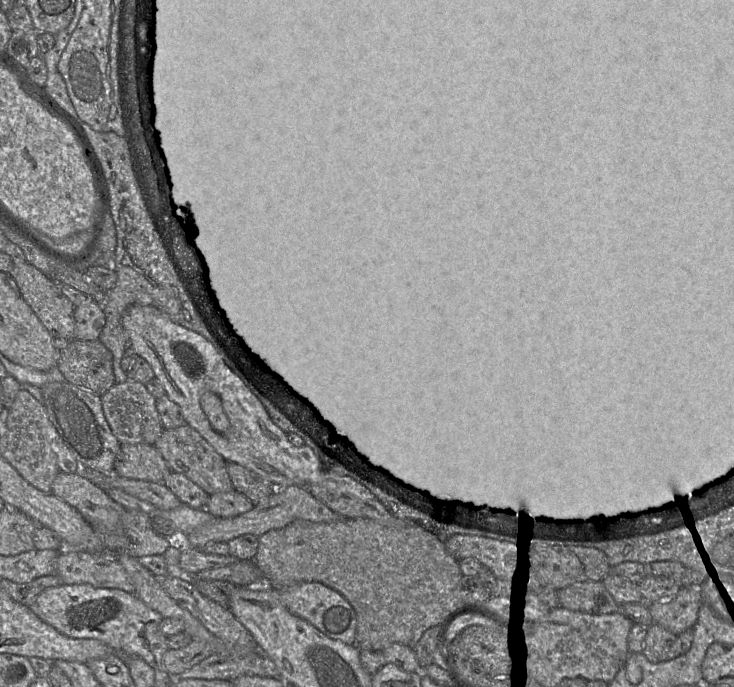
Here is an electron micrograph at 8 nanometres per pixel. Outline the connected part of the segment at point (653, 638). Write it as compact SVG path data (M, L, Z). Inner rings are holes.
M652 623L646 628L646 636L641 653L651 663L672 660L680 655L677 635L656 623Z

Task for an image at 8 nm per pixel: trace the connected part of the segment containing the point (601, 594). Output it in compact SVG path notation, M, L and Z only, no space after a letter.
M584 582L558 591L559 606L574 612L607 615L619 611L619 605L602 582Z

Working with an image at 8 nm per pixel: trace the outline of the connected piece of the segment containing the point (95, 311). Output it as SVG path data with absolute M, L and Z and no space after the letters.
M89 300L74 308L74 339L82 341L98 340L105 325L103 305L98 300Z

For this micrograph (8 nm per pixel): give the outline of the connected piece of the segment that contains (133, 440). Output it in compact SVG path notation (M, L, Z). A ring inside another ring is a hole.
M126 381L115 384L101 396L104 417L121 444L147 444L154 446L164 430L156 409L156 399L147 391L144 384Z

